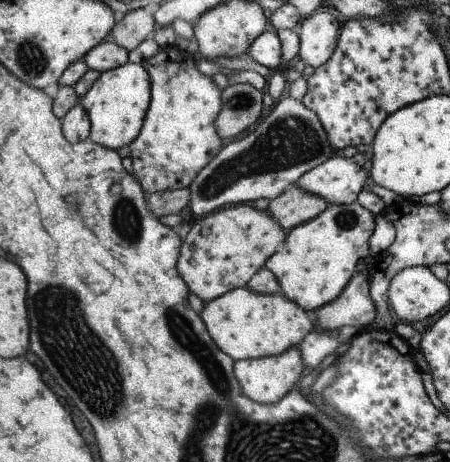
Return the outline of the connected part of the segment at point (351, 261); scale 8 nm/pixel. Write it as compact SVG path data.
M359 202L330 204L318 217L291 229L283 248L272 255L264 266L275 275L277 282L281 285L282 295L295 301L307 312L319 310L341 294L358 269L366 266L370 270L374 259L371 257L369 241L375 227L375 215Z

